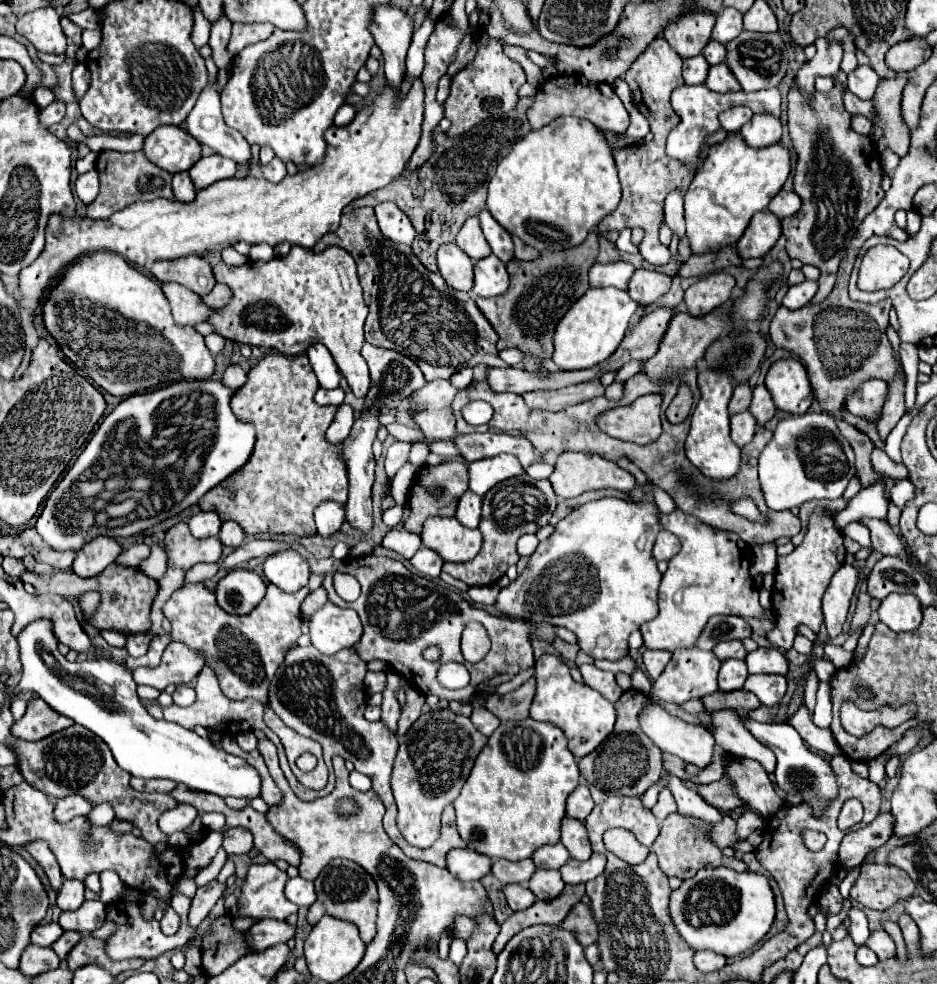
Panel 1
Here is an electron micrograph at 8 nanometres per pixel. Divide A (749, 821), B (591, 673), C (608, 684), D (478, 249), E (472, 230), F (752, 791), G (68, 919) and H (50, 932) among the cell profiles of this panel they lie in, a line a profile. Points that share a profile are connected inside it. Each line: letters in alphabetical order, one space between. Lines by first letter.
A
B C
D E
F
G
H

